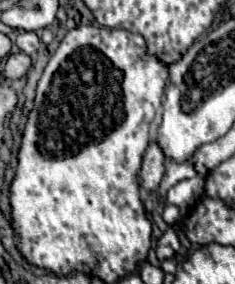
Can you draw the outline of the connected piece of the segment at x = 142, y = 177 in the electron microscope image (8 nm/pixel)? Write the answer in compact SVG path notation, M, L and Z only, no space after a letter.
M152 142L142 158L142 166L138 172L138 184L146 192L154 192L164 176L164 154L160 154L160 146Z

